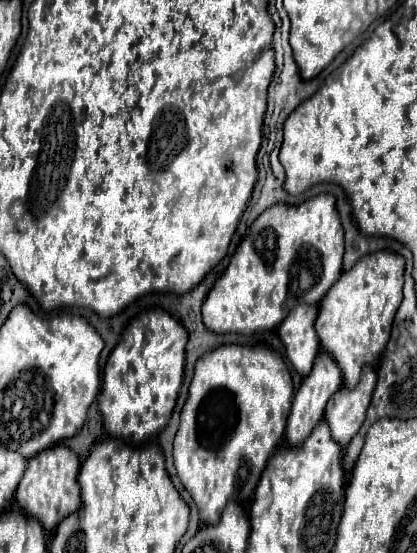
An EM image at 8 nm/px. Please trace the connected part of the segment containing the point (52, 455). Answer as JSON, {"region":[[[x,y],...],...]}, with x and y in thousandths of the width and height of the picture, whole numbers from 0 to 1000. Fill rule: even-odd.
{"region":[[[127,807],[127,810],[113,810],[108,817],[94,817],[84,828],[70,832],[65,839],[65,850],[46,872],[46,882],[41,882],[41,908],[50,915],[50,922],[65,929],[65,933],[79,933],[84,940],[98,944],[98,951],[108,958],[132,958],[137,948],[185,926],[185,919],[194,919],[194,882],[185,875],[185,854],[194,846],[194,832],[189,825],[161,810],[161,807]]]}

